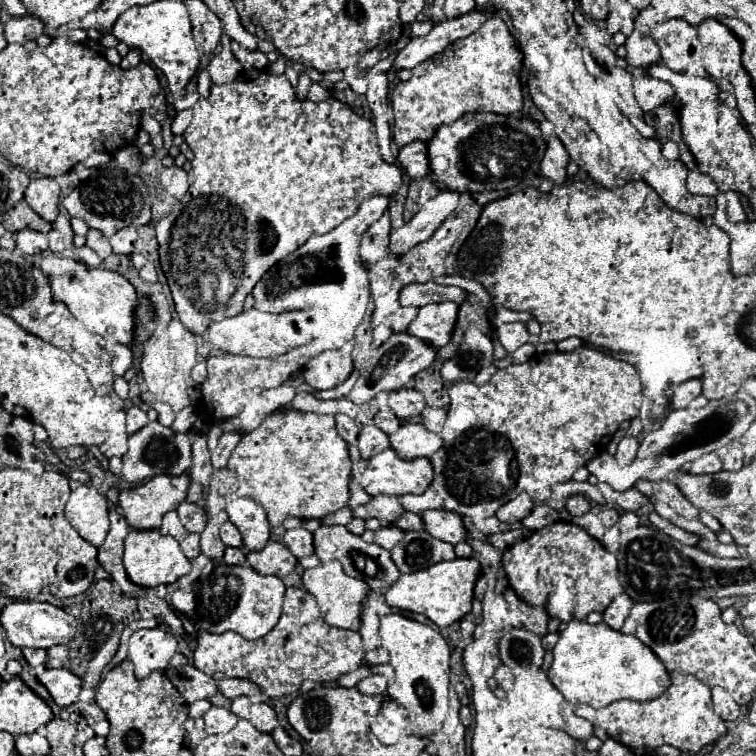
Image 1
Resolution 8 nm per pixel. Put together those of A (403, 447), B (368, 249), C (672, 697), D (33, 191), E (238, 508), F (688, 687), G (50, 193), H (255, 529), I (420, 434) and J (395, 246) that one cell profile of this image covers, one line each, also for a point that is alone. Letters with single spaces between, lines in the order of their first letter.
A I
B
C F
D G
E H
J

